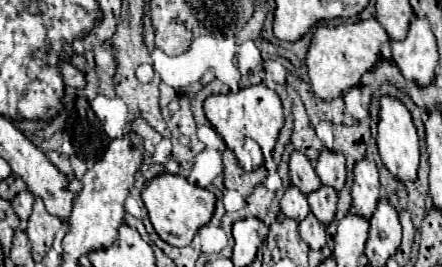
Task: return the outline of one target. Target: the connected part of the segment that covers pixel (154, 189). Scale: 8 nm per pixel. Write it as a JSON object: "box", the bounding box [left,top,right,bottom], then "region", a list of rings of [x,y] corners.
{"box":[143,173,217,247],"region":[[[165,173],[165,175],[159,175],[159,177],[153,177],[143,193],[143,203],[149,211],[149,219],[157,231],[157,235],[167,241],[169,245],[175,245],[175,247],[185,247],[191,243],[193,235],[209,223],[209,219],[213,217],[213,211],[215,211],[215,203],[217,203],[217,197],[213,191],[209,189],[203,189],[203,187],[197,187],[197,185],[191,185],[185,177],[181,175],[171,175],[171,173]]]}

